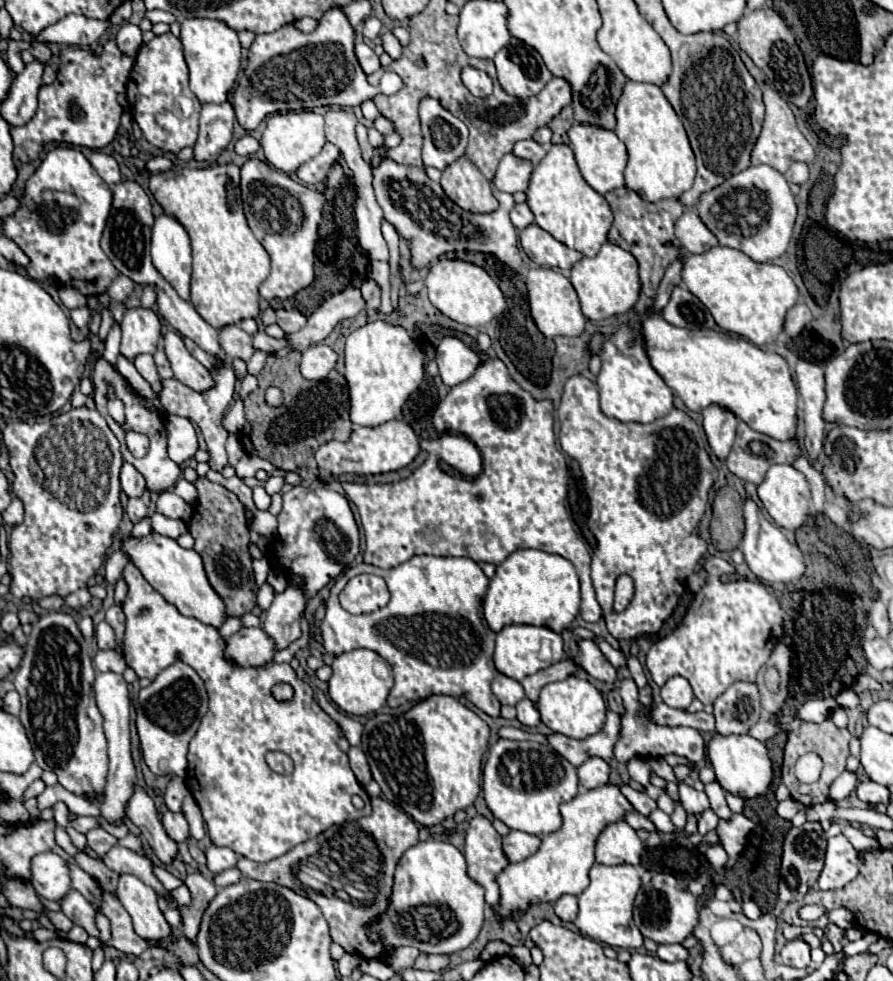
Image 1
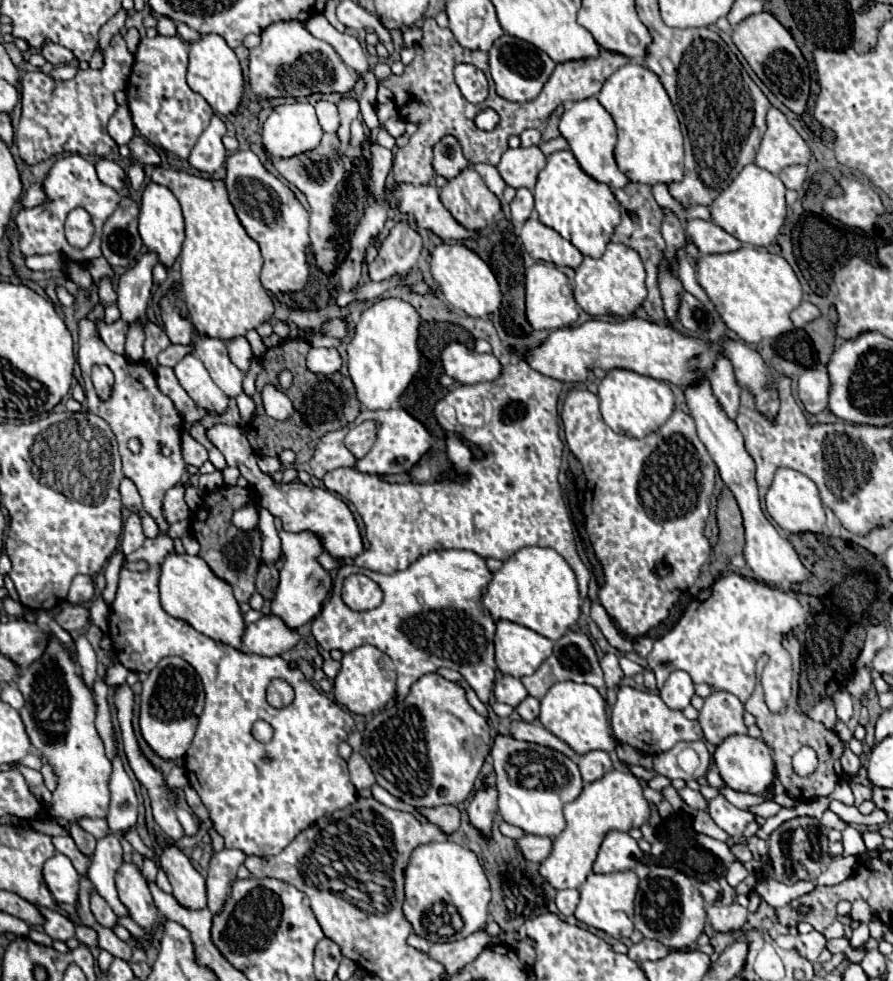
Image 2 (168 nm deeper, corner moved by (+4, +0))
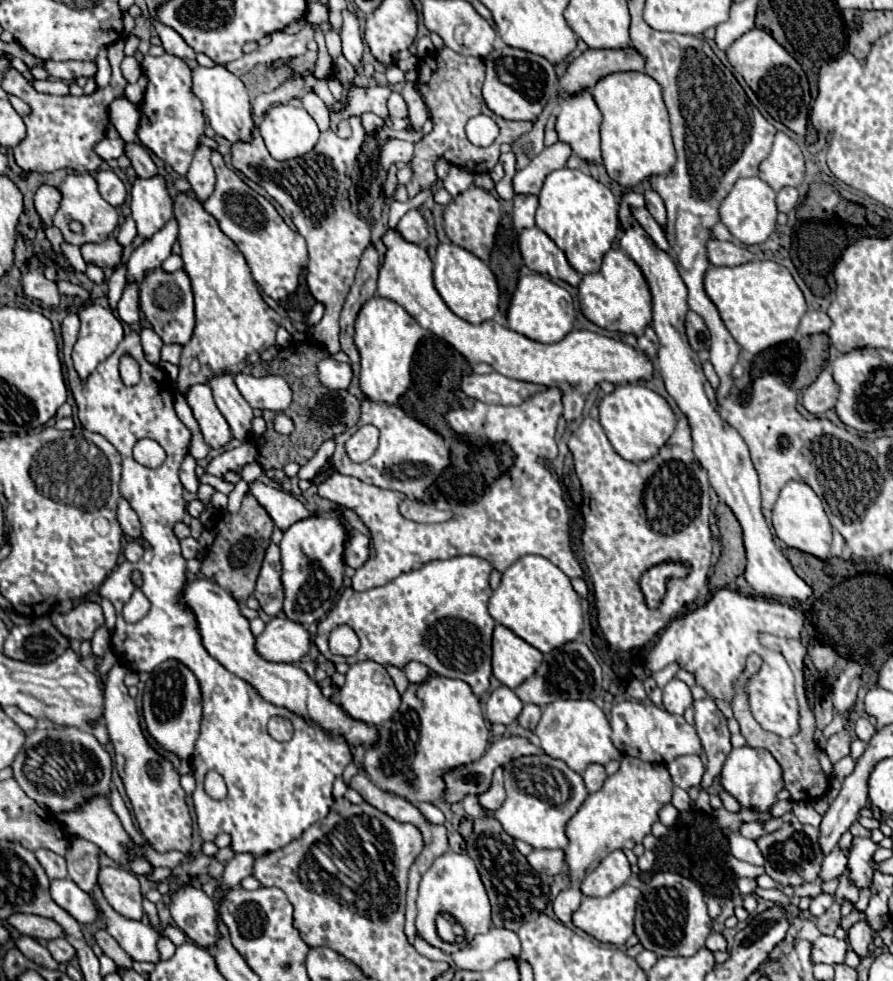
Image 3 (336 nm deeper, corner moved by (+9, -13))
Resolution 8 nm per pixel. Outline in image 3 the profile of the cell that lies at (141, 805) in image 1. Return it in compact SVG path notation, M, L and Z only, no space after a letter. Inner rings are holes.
M185 885L171 895L171 915L179 929L197 945L209 949L219 939L215 905L209 895L193 885Z

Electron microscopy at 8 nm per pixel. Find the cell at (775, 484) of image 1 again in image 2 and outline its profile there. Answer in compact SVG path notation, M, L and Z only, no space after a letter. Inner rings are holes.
M778 468L772 480L772 486L766 492L766 510L772 516L772 520L786 532L824 532L824 508L818 496L816 484L790 468Z

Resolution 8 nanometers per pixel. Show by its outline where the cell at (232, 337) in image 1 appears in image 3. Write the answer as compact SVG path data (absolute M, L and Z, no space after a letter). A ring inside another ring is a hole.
M239 373L235 375L235 385L253 409L269 409L273 413L281 413L291 405L291 389L279 375L257 379L251 373Z

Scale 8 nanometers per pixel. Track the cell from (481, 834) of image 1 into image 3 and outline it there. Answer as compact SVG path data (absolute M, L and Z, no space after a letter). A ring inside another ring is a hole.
M497 767L495 769L495 775L493 775L493 783L491 783L491 789L483 795L479 795L479 803L489 809L489 811L497 811L505 801L505 787L503 787L503 767Z

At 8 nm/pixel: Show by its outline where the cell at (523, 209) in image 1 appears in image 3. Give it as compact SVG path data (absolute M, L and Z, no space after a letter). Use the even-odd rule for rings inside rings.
M515 195L513 199L513 225L517 231L533 227L535 225L535 211L539 207L537 195Z

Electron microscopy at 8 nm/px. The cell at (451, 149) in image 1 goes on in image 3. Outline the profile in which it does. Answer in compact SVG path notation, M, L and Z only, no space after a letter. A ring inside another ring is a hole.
M451 167L451 171L449 171L449 175L447 175L447 179L443 181L443 187L453 195L453 197L457 197L459 193L463 193L463 191L467 191L469 189L469 185L473 183L473 173L471 171L465 171L463 167Z

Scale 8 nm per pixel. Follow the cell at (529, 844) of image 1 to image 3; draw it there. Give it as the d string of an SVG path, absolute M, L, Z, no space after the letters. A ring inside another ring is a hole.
M535 849L527 859L535 871L545 875L559 875L567 871L565 851L561 849Z

